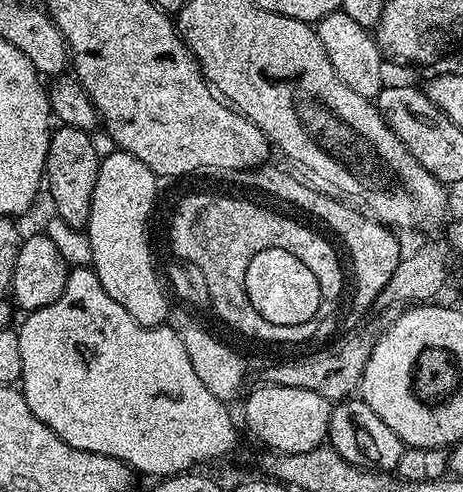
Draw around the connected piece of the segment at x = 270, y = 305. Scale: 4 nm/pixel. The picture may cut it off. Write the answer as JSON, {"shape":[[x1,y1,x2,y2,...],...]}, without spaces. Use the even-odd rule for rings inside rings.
{"shape":[[267,252,261,253,249,267,247,296,251,299,252,306,259,311,260,315,275,324,307,324,316,318,323,302,319,291,318,281,311,273,310,268,290,254,290,252]]}

